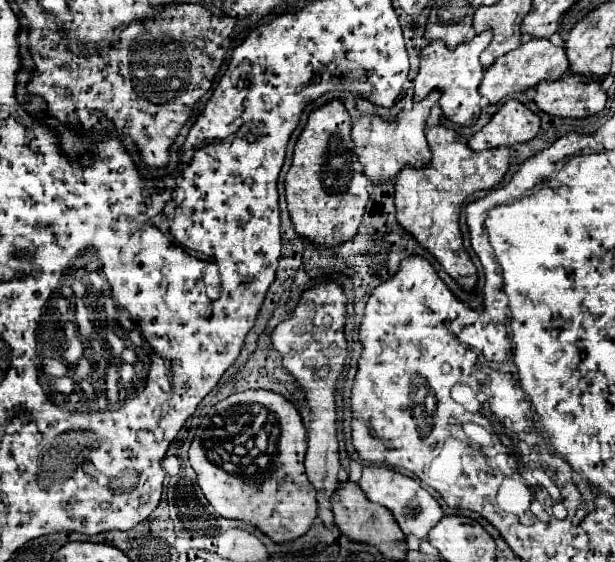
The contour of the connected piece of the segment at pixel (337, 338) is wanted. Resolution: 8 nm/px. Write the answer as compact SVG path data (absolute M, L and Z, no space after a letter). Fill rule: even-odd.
M323 283L309 289L299 299L291 317L279 323L273 331L271 341L283 359L285 369L303 387L309 405L309 449L305 457L305 467L311 485L317 489L317 501L321 507L331 509L331 495L339 483L339 453L337 453L337 419L335 419L335 383L343 371L343 361L347 357L345 341L345 321L347 321L345 293L337 283Z

